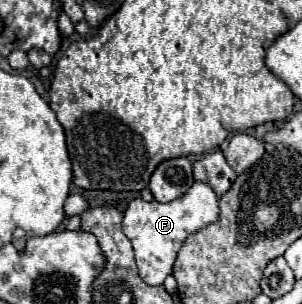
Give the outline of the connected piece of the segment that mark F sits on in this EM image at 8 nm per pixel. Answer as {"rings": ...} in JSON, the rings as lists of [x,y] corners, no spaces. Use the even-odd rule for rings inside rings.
{"rings":[[[194,182],[194,186],[184,196],[168,204],[160,204],[156,200],[144,202],[142,198],[132,200],[126,208],[122,230],[134,246],[140,278],[150,286],[162,284],[164,278],[172,272],[176,254],[184,244],[186,236],[206,228],[216,220],[218,220],[218,196],[208,184],[202,184],[202,182]],[[146,244],[148,244],[148,264],[146,264]]]}

